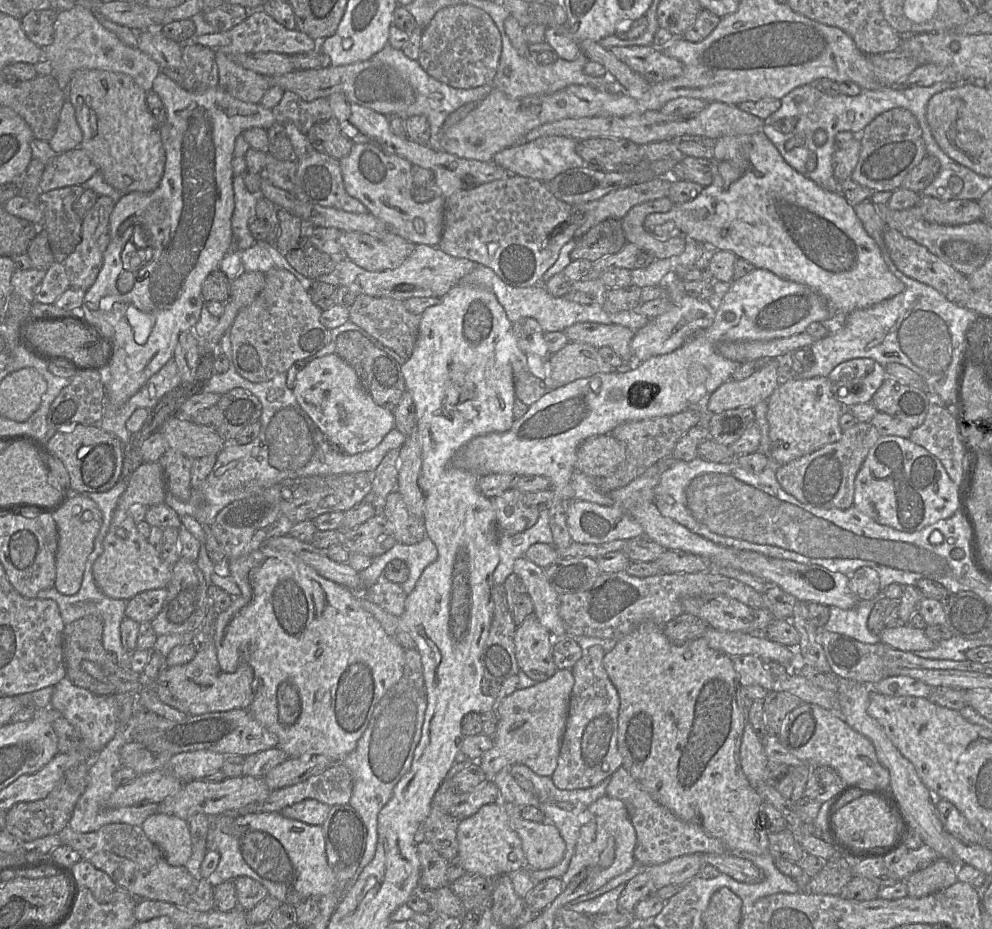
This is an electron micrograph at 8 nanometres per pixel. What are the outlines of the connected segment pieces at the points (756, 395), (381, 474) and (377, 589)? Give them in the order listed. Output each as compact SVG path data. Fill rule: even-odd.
M780 359L766 360L764 366L744 380L728 380L703 402L708 414L717 414L739 407L755 407L767 401L780 383Z
M397 448L390 450L372 474L372 495L367 494L364 501L373 505L375 513L382 513L387 495L396 490L399 452Z
M382 578L364 591L363 598L377 604L388 613L399 617L405 610L407 594L400 584Z

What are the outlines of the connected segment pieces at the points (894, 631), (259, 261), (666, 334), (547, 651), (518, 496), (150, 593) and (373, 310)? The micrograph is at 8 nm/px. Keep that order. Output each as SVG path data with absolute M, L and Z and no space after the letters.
M907 624L895 628L885 627L879 639L880 642L904 652L929 650L936 646L936 643L926 636L924 630L911 628Z
M256 241L251 247L241 252L242 270L245 272L259 271L267 273L272 268L282 268L292 273L306 291L312 286L313 280L296 271L287 261L286 256L267 241Z
M685 295L679 300L670 300L668 310L660 316L651 318L649 322L638 330L631 343L632 363L641 363L651 357L671 353L681 347L694 334L710 327L716 315L716 303L712 300L699 300Z
M534 613L516 628L514 644L518 666L536 682L551 678L558 670L553 661L554 640Z
M510 488L498 496L489 498L496 512L499 538L519 534L537 522L540 512L524 502L524 494Z
M167 587L146 590L127 601L125 617L138 623L152 621L161 611L167 596Z
M359 294L349 308L349 321L367 331L384 346L392 349L402 359L408 360L414 350L421 315L409 312L404 302L394 298Z

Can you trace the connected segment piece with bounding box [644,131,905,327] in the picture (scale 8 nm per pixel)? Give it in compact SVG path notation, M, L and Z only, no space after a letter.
M762 132L751 135L725 136L716 139L713 157L710 159L713 173L713 182L710 186L703 188L701 193L694 199L675 206L665 213L649 214L644 221L645 230L654 235L655 227L666 222L674 222L675 230L671 232L671 237L679 236L683 232L687 238L695 240L701 244L709 243L718 250L734 253L738 258L742 258L751 263L756 269L768 270L780 278L797 282L809 287L812 291L820 295L826 302L831 319L831 326L843 325L846 317L854 310L868 308L885 299L891 298L905 289L905 285L900 281L886 265L881 251L876 242L867 234L854 207L840 192L830 192L811 179L803 176L792 168L781 156L776 146Z

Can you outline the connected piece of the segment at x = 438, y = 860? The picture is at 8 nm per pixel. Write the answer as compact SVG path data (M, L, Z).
M426 841L417 844L417 853L421 864L420 883L433 889L448 885L446 874L449 861Z

